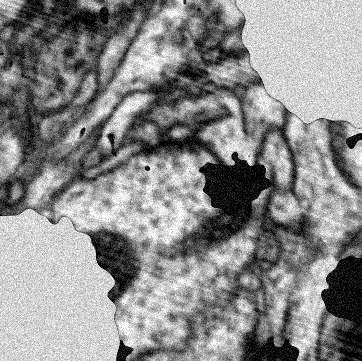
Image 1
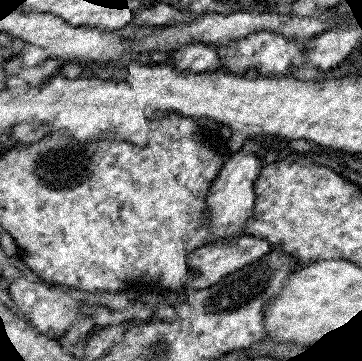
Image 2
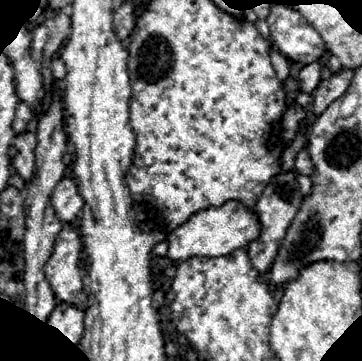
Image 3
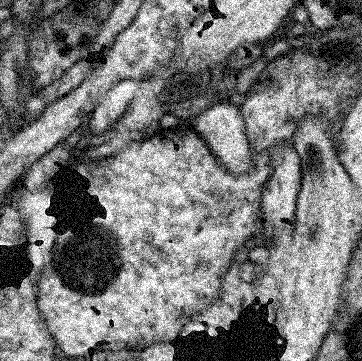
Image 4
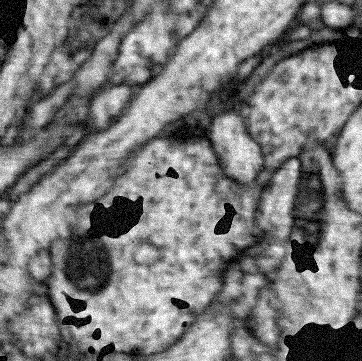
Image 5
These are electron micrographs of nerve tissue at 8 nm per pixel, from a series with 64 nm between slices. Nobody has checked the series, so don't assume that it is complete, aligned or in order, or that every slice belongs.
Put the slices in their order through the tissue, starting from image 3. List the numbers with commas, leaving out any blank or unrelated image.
3, 2, 5, 4, 1

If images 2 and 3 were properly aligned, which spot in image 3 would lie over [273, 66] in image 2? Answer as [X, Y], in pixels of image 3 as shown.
[78, 277]

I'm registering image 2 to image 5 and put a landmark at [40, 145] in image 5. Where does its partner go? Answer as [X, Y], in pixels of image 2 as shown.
[140, 36]

